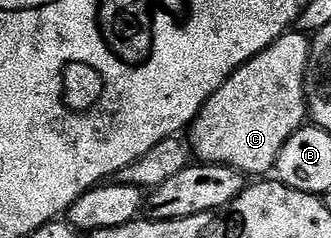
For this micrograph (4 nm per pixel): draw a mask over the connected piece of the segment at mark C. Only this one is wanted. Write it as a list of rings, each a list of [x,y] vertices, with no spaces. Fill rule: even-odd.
[[[286,32],[272,46],[244,62],[208,98],[188,129],[189,147],[201,163],[223,164],[250,178],[273,173],[284,142],[308,120],[306,67],[310,61],[310,41],[307,33]]]

